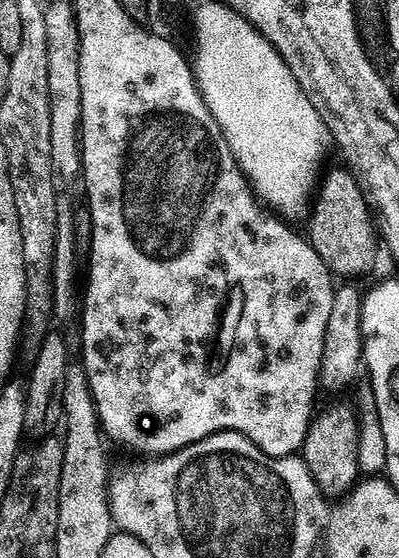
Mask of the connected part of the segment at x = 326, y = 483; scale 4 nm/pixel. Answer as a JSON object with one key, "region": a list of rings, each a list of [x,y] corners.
{"region":[[[340,400],[329,408],[324,408],[315,413],[314,419],[308,426],[308,433],[304,439],[302,458],[310,470],[316,485],[325,494],[340,492],[344,494],[351,489],[358,478],[358,446],[359,426],[357,409]]]}

